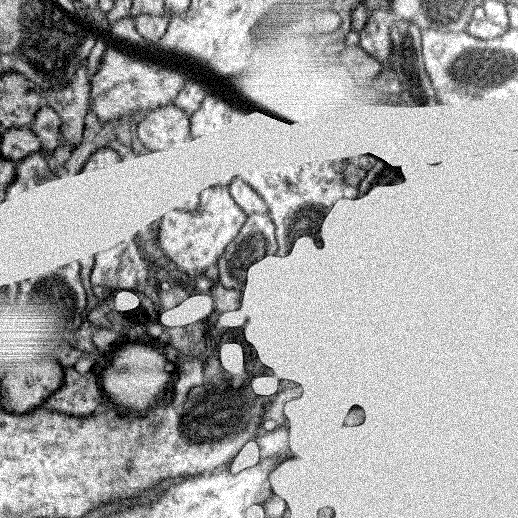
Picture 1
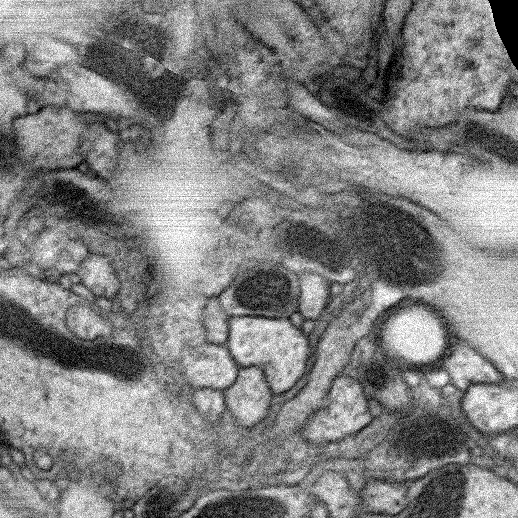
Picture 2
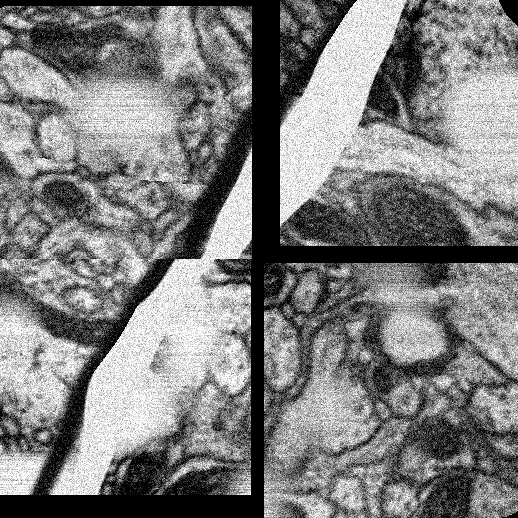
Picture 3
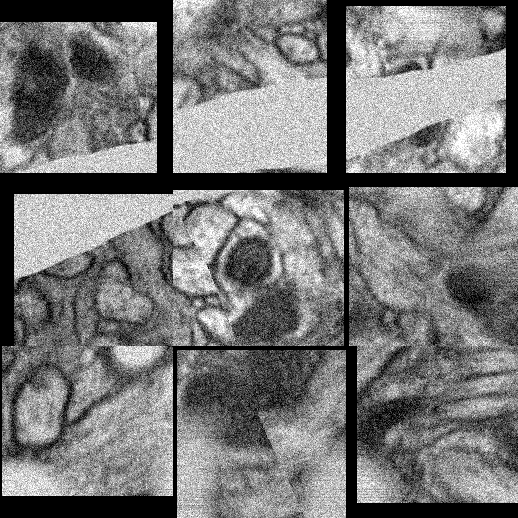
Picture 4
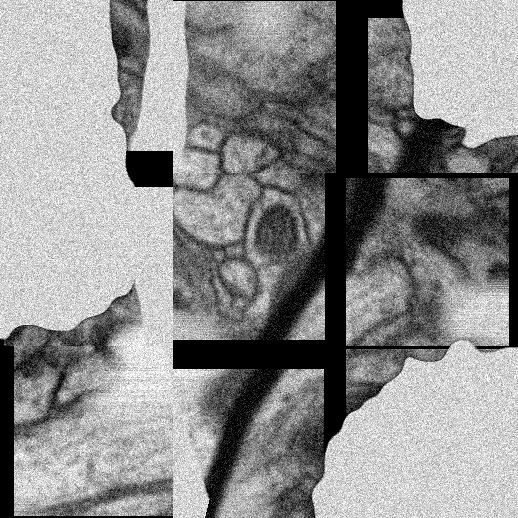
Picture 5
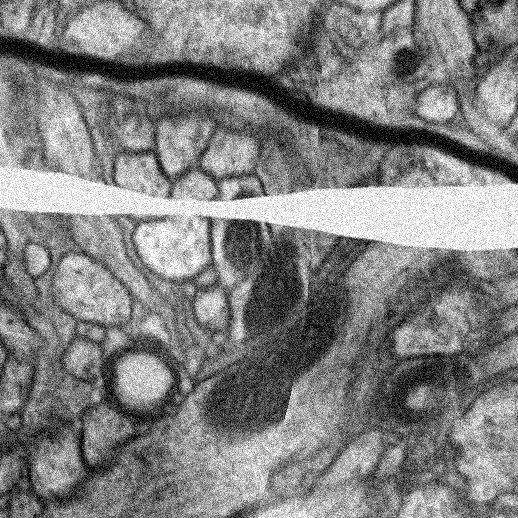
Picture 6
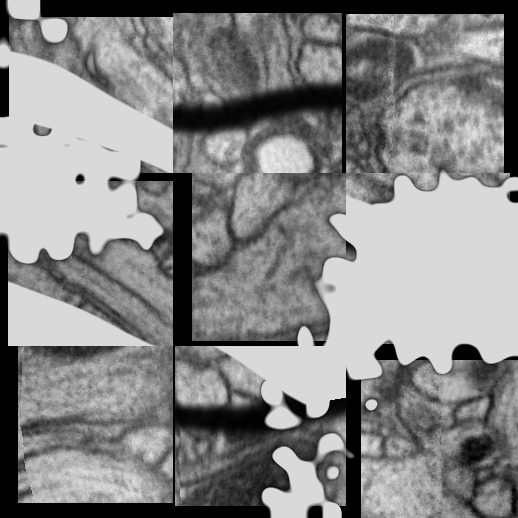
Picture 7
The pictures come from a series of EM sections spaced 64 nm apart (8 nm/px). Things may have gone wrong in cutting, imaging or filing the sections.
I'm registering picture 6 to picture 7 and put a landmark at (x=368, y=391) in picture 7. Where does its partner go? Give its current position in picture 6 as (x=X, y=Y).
(x=283, y=44)

